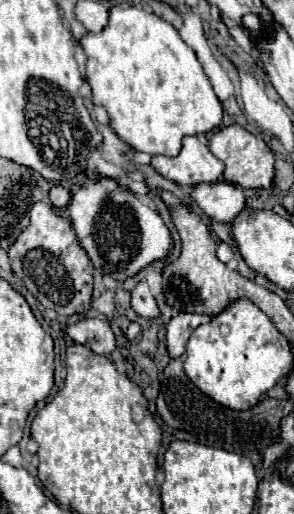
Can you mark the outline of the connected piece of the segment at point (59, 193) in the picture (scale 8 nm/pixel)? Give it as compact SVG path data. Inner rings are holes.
M52 185L48 195L50 195L50 201L52 201L54 207L64 207L68 203L68 197L70 197L68 189L62 187L62 185Z

